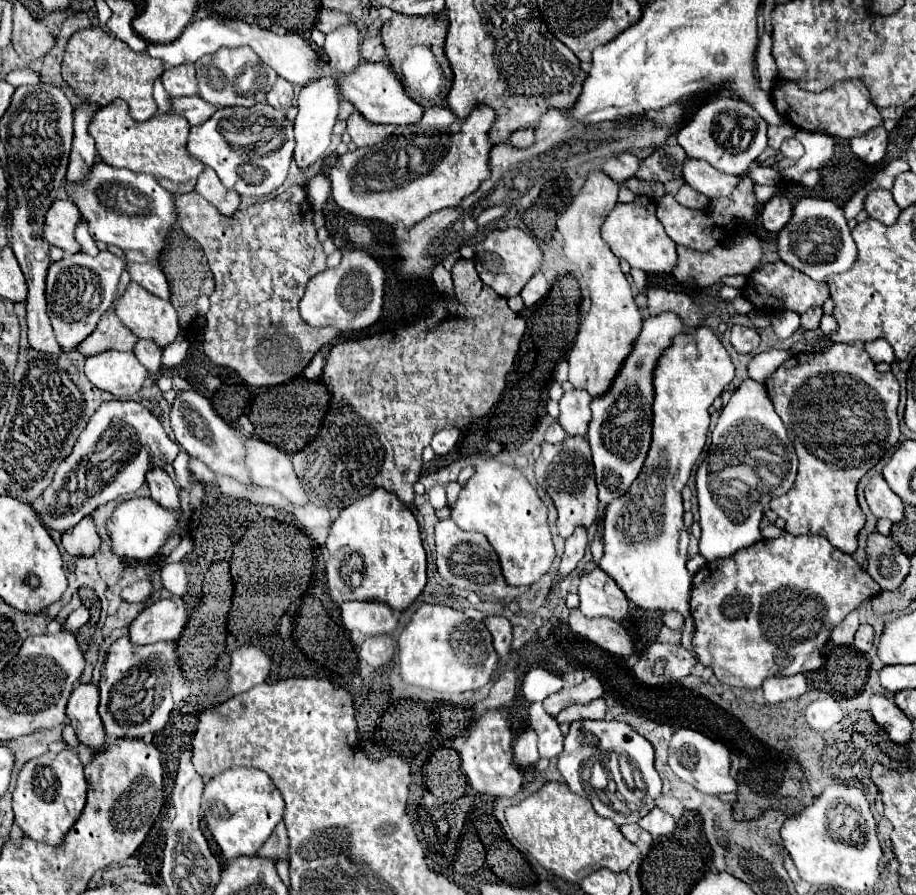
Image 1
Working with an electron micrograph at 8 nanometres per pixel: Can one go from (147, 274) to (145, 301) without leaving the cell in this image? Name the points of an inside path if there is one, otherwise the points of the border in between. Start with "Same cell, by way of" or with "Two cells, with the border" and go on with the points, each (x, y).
Two cells, with the border (132, 281), (137, 282), (139, 286), (142, 286), (143, 288), (145, 288), (146, 291), (151, 292), (151, 294), (158, 296), (158, 299), (170, 301)

